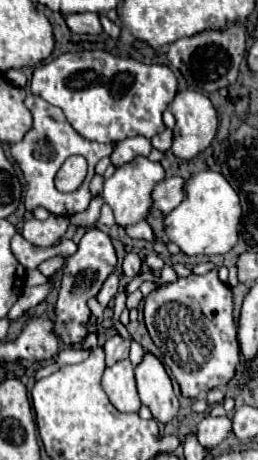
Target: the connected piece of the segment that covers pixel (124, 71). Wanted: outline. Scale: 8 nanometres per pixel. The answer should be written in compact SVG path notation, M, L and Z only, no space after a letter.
M105 50L61 54L33 72L31 92L63 110L79 136L91 142L115 142L131 136L153 138L165 130L161 114L177 94L177 78L169 66L115 58Z

